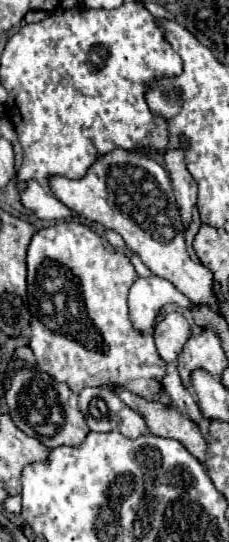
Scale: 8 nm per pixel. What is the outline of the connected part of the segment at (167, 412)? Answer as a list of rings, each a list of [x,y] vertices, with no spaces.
[[[111,386],[111,388],[119,392],[119,398],[129,408],[133,408],[135,412],[139,412],[145,418],[151,434],[161,436],[161,438],[179,440],[199,462],[207,460],[209,444],[207,444],[201,428],[191,418],[181,416],[175,406],[147,402],[141,396],[135,396],[123,388],[115,388],[115,386]]]

